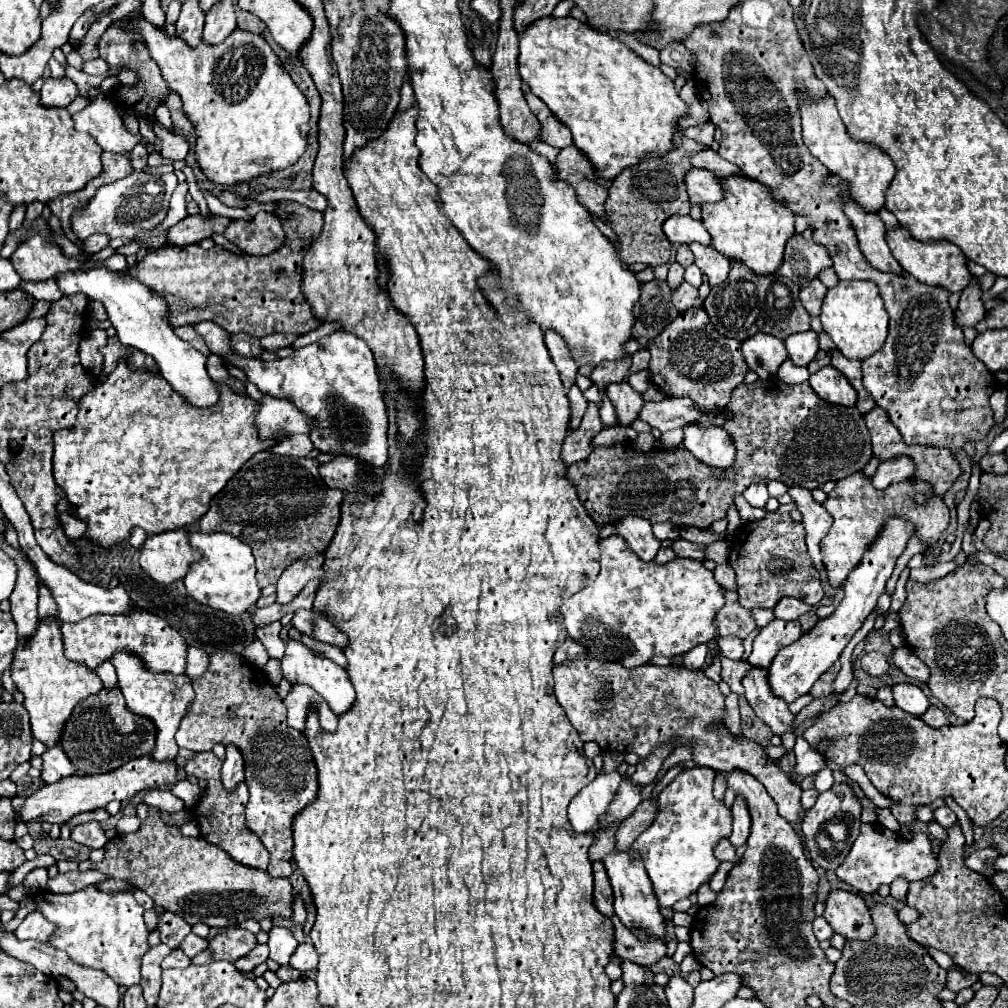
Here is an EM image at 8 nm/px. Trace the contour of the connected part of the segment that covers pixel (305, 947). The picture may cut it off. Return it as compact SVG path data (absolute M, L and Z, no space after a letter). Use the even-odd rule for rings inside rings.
M300 943L298 949L296 949L296 953L290 959L290 965L294 969L298 969L300 973L314 971L318 967L318 953L316 953L314 945L312 943Z

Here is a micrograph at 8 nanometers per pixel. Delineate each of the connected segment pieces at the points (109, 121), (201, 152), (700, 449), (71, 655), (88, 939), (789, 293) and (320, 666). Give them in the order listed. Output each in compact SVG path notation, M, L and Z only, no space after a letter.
M106 93L90 97L88 107L74 113L72 121L76 131L92 135L110 153L130 153L140 143L140 137L126 129L116 101Z
M124 19L126 25L132 25L132 31L144 35L146 47L152 59L158 63L164 81L172 91L176 91L182 99L182 111L192 121L196 129L196 161L214 185L232 187L238 183L248 183L256 177L268 175L272 171L286 169L294 165L300 155L306 151L306 135L308 135L308 119L310 109L304 93L296 87L292 77L284 71L280 59L270 49L262 35L236 29L222 45L206 45L200 43L196 49L188 47L182 39L168 39L164 31L140 19Z
M696 425L684 427L684 447L702 463L726 471L736 459L736 447L732 437L722 427L700 429Z
M134 611L132 615L90 615L80 623L64 623L62 639L68 659L88 667L88 671L96 671L96 667L118 651L132 653L142 659L144 667L152 673L172 673L180 675L186 669L186 641L180 637L176 629L172 629L164 619L146 613Z
M94 885L70 895L54 895L50 891L34 897L38 911L58 925L52 945L70 955L72 961L100 969L114 979L116 985L132 987L140 983L140 963L148 945L148 929L144 923L144 909L136 903L132 893L102 893Z
M734 261L732 271L728 279L716 287L712 287L712 319L714 327L732 339L738 339L740 343L750 339L756 333L770 333L778 339L784 339L792 333L808 331L810 329L810 317L806 309L800 303L798 287L780 275L772 275L772 279L752 275L748 267Z
M288 641L286 657L282 659L282 671L284 671L286 681L308 685L316 693L320 693L326 699L332 713L336 713L336 715L342 715L344 711L348 711L348 707L356 701L356 691L352 689L350 677L348 677L344 668L324 656L316 657L316 655L312 655L312 651L300 641Z

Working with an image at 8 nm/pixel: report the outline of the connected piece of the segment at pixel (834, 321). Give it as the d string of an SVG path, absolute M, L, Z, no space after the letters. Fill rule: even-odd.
M840 281L828 291L822 303L820 321L824 331L846 359L862 361L874 355L884 345L888 335L888 313L878 295L878 287L872 281Z

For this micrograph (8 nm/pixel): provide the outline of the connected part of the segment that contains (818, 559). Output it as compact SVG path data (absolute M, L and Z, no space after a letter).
M788 487L788 495L792 497L792 501L798 505L800 513L804 515L802 523L806 527L808 553L814 561L814 567L820 571L820 569L824 569L822 555L820 555L820 543L832 525L832 517L828 515L828 511L822 505L818 505L812 499L812 491L808 491L804 487L792 487L792 489Z

